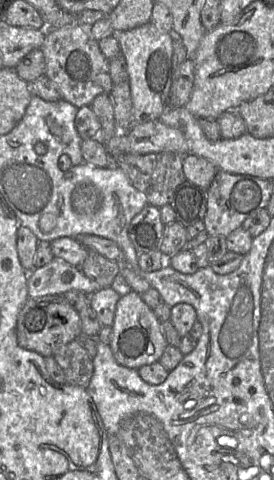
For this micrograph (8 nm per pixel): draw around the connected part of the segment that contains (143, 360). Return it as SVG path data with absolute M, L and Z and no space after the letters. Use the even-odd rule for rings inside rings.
M131 290L121 296L116 305L110 343L116 361L123 366L138 369L159 361L167 345L160 321L141 295Z

